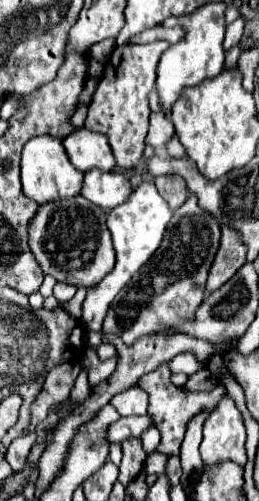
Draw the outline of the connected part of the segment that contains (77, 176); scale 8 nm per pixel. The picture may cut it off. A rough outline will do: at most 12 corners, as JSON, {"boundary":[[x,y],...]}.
{"boundary":[[35,136],[23,146],[21,186],[39,204],[73,198],[83,174],[63,144]]}

